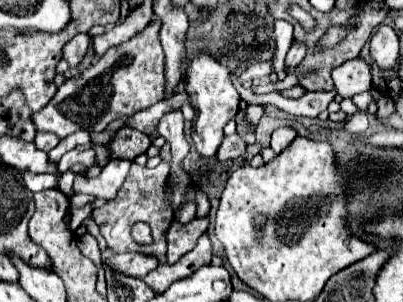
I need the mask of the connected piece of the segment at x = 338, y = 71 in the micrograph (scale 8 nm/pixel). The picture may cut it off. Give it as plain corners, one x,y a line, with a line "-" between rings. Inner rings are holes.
356,56
348,62
344,62
342,66
332,70
332,80
334,80
334,88
342,98
352,98
354,94
360,94
364,90
372,88
372,72
370,72
370,64

